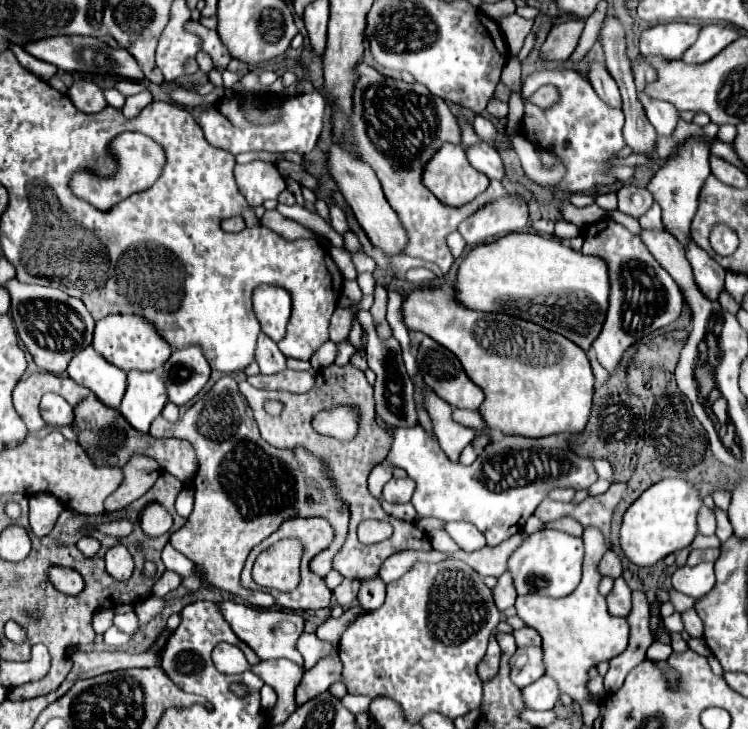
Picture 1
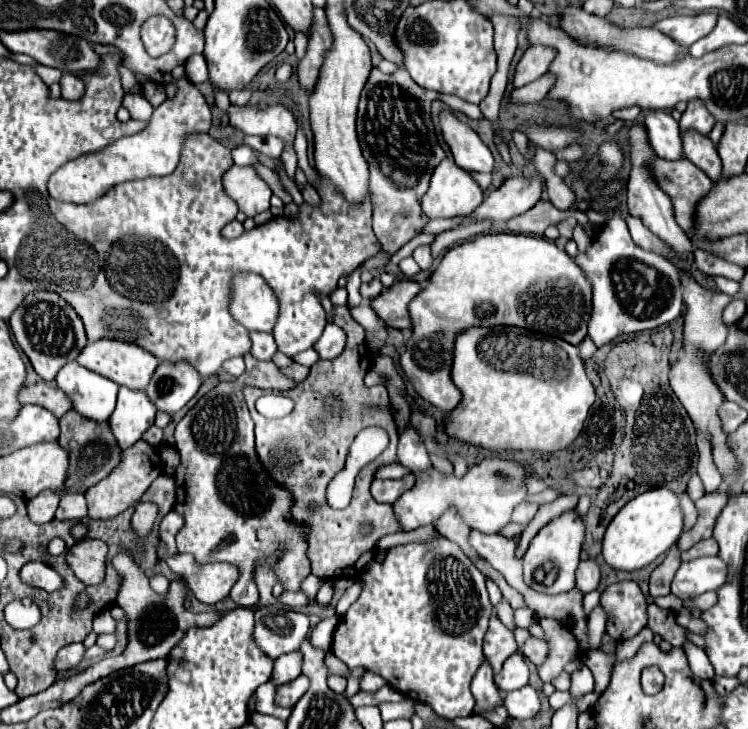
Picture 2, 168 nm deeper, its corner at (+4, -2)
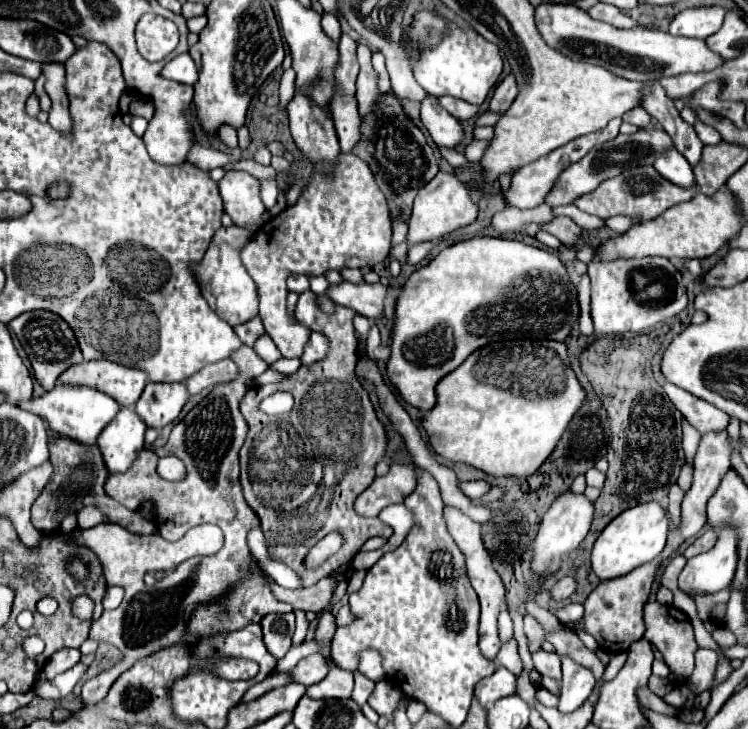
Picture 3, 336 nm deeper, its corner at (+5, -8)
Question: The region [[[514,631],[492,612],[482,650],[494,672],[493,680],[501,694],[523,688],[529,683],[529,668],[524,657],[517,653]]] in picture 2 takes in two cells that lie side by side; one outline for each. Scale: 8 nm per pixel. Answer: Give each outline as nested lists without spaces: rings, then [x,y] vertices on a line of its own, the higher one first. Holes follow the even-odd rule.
[[[493,611],[482,644],[486,661],[489,661],[493,672],[499,673],[505,659],[511,654],[516,654],[517,649],[514,631],[504,626],[497,613]]]
[[[520,653],[511,654],[503,662],[501,671],[494,673],[493,680],[501,694],[523,688],[529,683],[529,668]]]

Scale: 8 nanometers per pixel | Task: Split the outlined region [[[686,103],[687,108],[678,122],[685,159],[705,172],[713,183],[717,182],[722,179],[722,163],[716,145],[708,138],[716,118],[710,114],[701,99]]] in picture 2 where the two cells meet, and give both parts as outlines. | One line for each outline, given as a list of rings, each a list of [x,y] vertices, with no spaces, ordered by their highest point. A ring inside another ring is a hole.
[[[693,99],[686,103],[687,108],[678,122],[681,131],[695,129],[703,135],[709,135],[709,131],[715,126],[716,118],[710,114],[701,99]]]
[[[688,129],[681,131],[680,137],[685,159],[689,159],[690,163],[705,172],[713,183],[722,179],[721,159],[716,145],[708,135],[703,135],[695,129]]]

